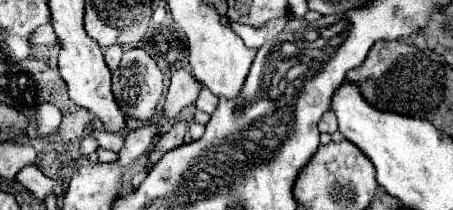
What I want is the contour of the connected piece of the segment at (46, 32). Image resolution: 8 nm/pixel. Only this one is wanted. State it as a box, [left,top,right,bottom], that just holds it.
[31,25,57,45]

